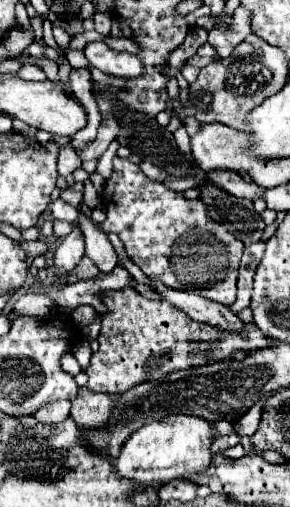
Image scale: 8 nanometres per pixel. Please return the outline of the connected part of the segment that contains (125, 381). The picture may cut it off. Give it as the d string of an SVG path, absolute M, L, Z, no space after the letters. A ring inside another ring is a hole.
M134 288L106 290L104 306L108 308L108 314L102 316L102 330L98 336L100 348L92 354L86 368L88 388L92 392L106 392L112 396L124 394L128 388L140 382L152 378L156 380L174 370L228 360L236 350L252 352L270 346L270 340L254 324L244 324L240 334L222 332L210 324L202 324L186 314L180 314L180 310L172 310L172 306L166 302L148 300Z

